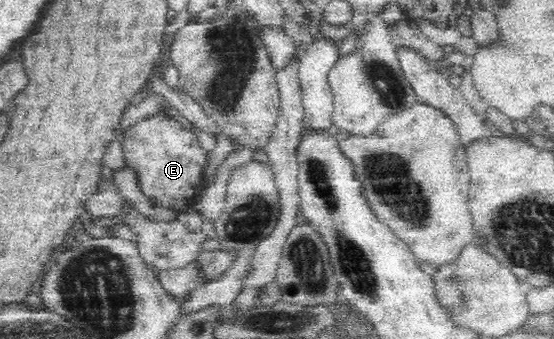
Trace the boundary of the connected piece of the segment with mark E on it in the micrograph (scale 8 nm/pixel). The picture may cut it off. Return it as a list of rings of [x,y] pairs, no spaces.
[[[160,112],[128,127],[123,137],[124,144],[121,146],[124,155],[126,155],[126,167],[132,168],[137,174],[141,192],[148,197],[152,207],[177,212],[191,207],[195,196],[203,186],[203,175],[209,154],[200,146],[197,136],[192,130],[186,130],[179,121],[169,117],[164,112]]]

